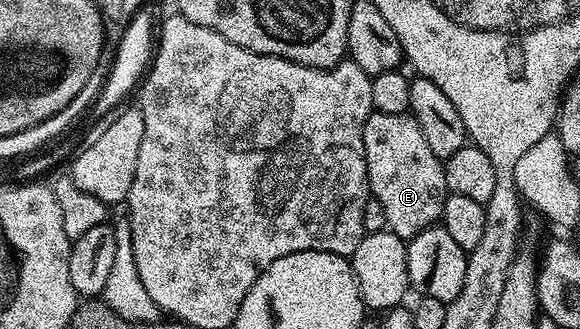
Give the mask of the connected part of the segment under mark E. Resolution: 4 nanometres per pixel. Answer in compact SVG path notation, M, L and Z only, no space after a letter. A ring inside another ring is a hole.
M374 111L367 117L363 129L363 149L367 161L369 189L375 203L381 206L385 214L388 230L406 241L414 239L423 229L434 226L440 220L449 186L445 180L445 164L435 153L431 153L427 140L423 138L423 129L414 121L412 114L383 113Z

